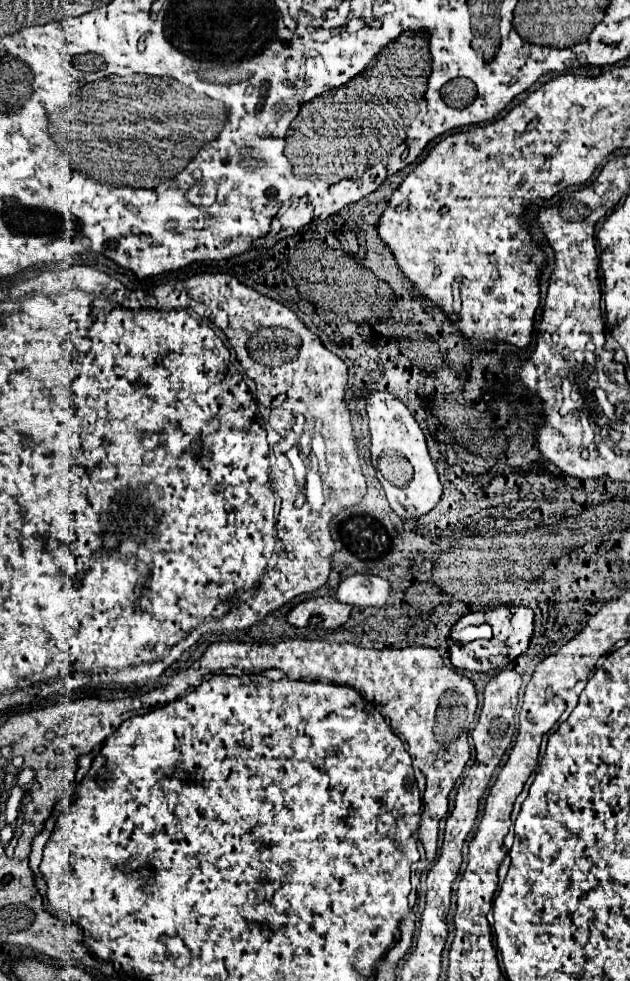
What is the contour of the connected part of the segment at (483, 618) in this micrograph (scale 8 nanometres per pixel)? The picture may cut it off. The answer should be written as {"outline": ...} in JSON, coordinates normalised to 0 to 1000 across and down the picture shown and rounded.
{"outline":[[[821,618],[821,620],[786,620],[786,622],[773,622],[773,624],[748,624],[741,628],[735,628],[719,640],[716,644],[725,644],[725,642],[735,642],[738,638],[748,638],[748,636],[783,636],[783,650],[779,652],[751,652],[744,656],[713,656],[713,671],[719,675],[722,681],[732,681],[732,683],[751,683],[751,685],[773,685],[773,683],[783,683],[783,681],[802,681],[805,677],[811,677],[824,667],[830,667],[840,659],[840,652],[843,652],[843,646],[846,646],[846,622],[843,620],[833,620],[833,618]]]}

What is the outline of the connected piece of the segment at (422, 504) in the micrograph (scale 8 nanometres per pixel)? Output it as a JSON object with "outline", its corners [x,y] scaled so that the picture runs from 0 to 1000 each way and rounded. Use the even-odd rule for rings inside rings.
{"outline":[[[592,400],[583,406],[583,422],[589,440],[589,473],[598,479],[598,487],[614,502],[624,522],[640,530],[656,530],[684,522],[700,510],[703,499],[665,432],[643,412],[614,400]]]}

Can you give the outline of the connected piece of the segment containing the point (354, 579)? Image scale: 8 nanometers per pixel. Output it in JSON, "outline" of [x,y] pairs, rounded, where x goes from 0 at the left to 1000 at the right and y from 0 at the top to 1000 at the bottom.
{"outline":[[[560,585],[551,587],[535,601],[535,612],[570,618],[570,620],[605,620],[611,618],[621,603],[621,595],[605,587]]]}

